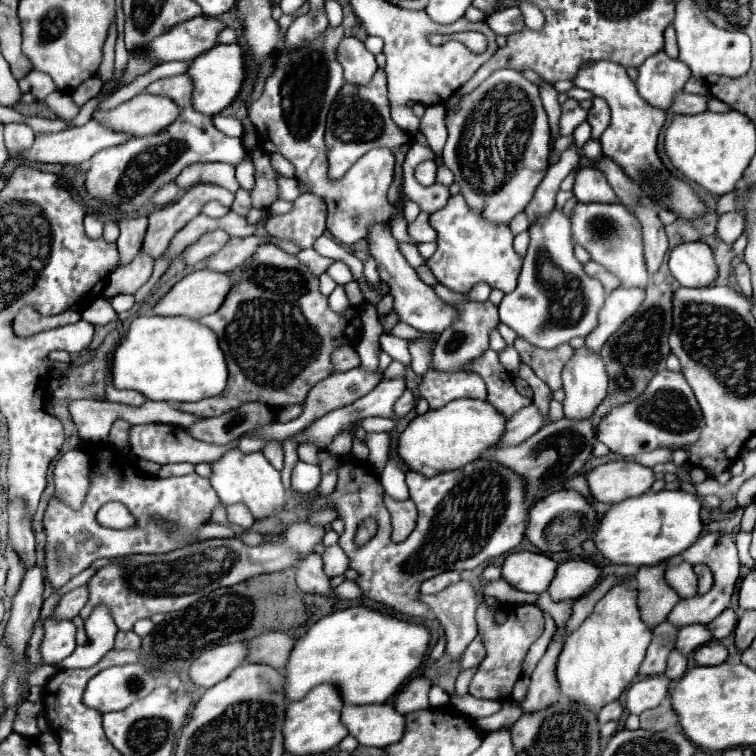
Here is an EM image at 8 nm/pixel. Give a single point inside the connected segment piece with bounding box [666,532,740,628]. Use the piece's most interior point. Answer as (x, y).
(717, 550)

